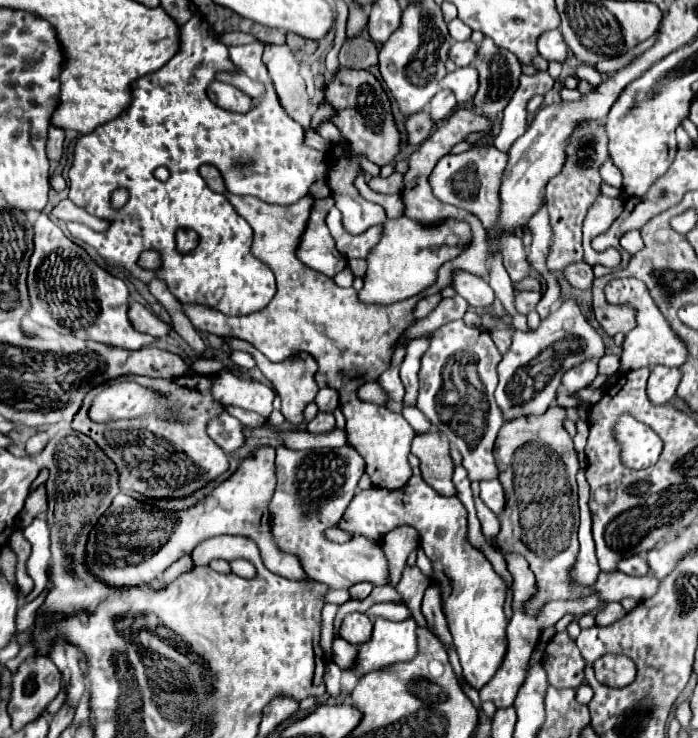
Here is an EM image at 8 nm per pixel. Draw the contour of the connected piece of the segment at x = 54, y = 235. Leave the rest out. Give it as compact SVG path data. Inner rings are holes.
M43 212L35 220L35 252L29 262L27 288L31 300L29 318L39 326L53 330L65 326L65 332L75 338L125 350L139 350L155 340L133 330L127 318L129 290L125 282L99 268L91 256L73 240L69 240Z

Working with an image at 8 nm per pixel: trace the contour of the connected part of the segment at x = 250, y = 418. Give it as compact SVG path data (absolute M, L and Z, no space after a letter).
M229 405L223 406L223 408L225 408L229 415L237 418L244 426L254 428L265 422L265 419L255 412L245 411L236 406Z

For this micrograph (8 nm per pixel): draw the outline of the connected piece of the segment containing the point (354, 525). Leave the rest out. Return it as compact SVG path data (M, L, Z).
M411 476L401 490L389 492L373 486L355 494L339 522L343 530L373 538L377 542L389 530L403 524L413 524L413 528L419 532L421 548L425 550L427 558L435 568L433 580L441 586L443 612L449 622L453 644L461 658L463 678L475 690L481 690L495 676L507 652L505 628L509 620L503 612L507 584L493 570L491 562L469 544L467 510L461 500L439 496L429 484L425 484L421 476Z

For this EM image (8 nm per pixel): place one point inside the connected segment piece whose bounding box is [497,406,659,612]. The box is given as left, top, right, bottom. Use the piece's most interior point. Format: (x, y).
(537, 463)

